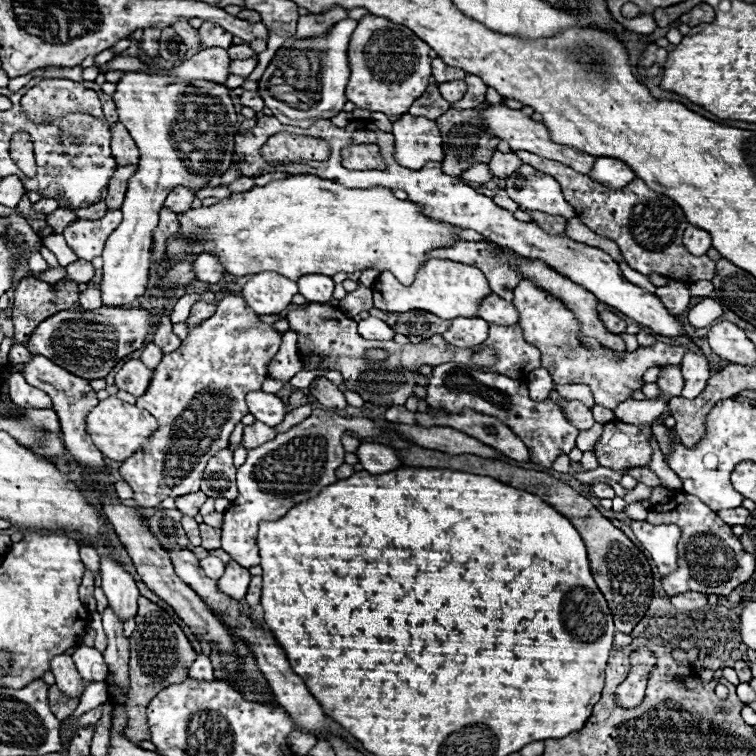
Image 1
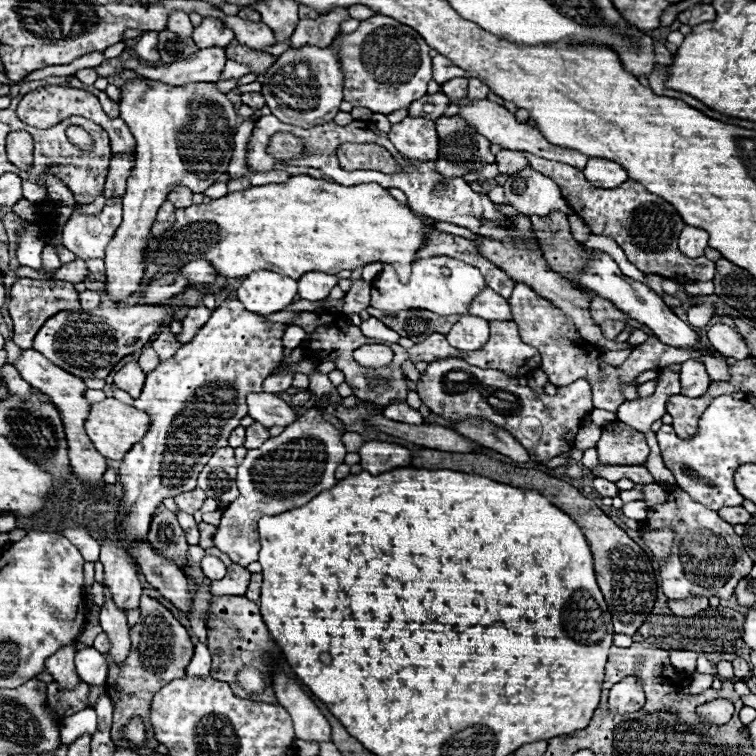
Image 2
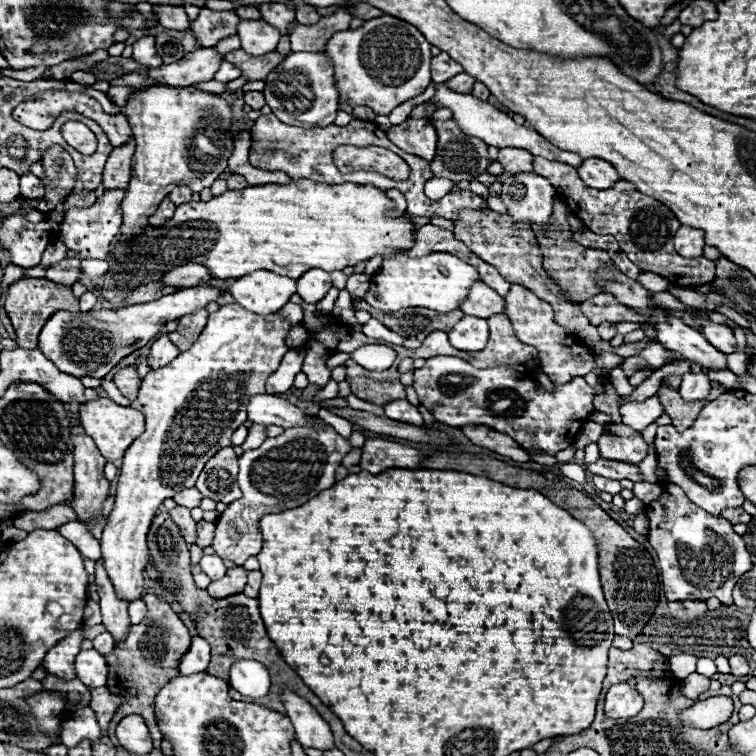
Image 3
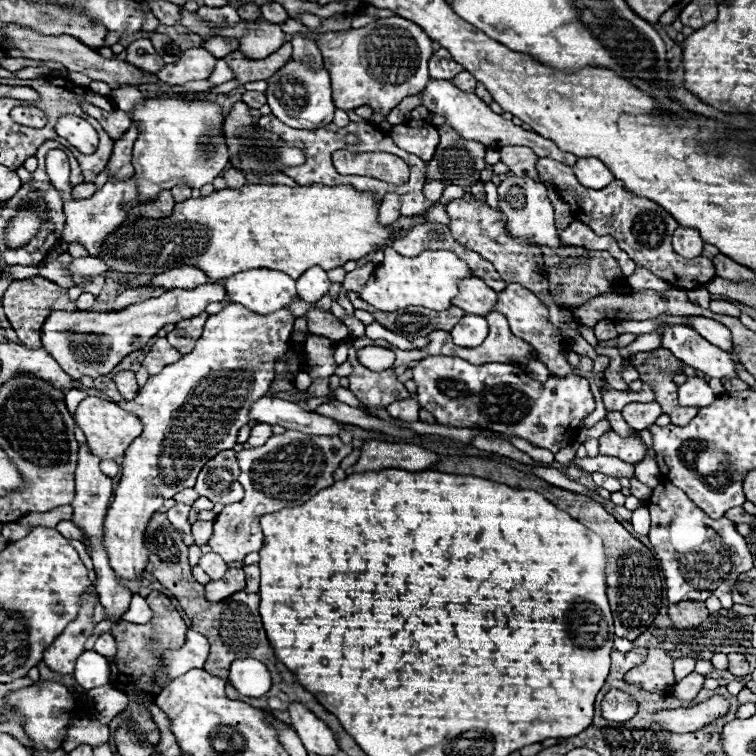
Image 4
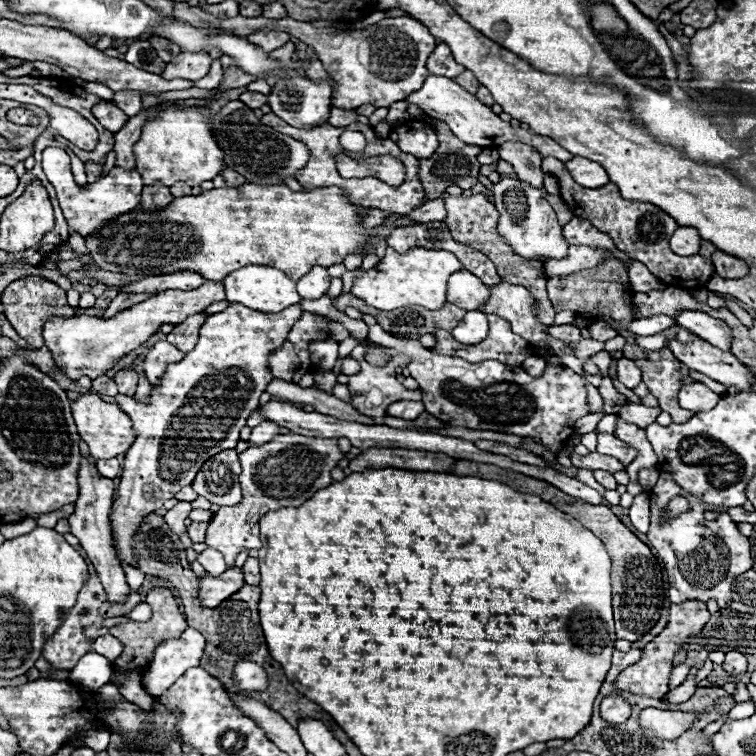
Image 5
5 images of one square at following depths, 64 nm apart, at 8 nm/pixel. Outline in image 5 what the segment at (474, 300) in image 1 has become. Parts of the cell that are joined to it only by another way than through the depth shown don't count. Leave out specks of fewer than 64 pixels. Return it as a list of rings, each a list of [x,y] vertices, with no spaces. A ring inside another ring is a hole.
[[[386,248],[386,256],[354,282],[352,294],[364,300],[368,306],[384,312],[404,306],[424,306],[428,310],[438,310],[446,304],[448,276],[460,268],[464,266],[448,250],[414,248],[408,254],[398,254],[396,250]]]

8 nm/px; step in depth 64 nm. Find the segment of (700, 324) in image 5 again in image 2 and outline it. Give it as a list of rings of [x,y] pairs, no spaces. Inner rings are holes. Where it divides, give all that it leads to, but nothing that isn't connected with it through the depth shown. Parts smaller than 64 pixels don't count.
[[[714,324],[708,330],[708,340],[712,348],[724,356],[724,358],[734,358],[734,360],[746,360],[750,358],[750,348],[746,340],[728,324]]]

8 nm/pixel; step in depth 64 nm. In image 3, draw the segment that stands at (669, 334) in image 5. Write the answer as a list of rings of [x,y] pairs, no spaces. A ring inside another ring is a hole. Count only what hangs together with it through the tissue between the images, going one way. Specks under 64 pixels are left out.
[[[464,210],[464,212],[460,212],[460,216],[456,220],[454,236],[458,240],[462,240],[468,248],[472,248],[472,252],[476,256],[480,256],[484,262],[498,268],[498,272],[510,284],[522,284],[522,286],[530,288],[538,298],[550,302],[554,312],[556,312],[554,320],[560,326],[572,330],[578,338],[588,340],[588,344],[594,350],[598,350],[598,352],[614,352],[614,354],[620,354],[620,356],[628,358],[628,356],[632,356],[634,352],[642,350],[648,344],[648,340],[642,340],[638,344],[610,346],[610,342],[600,340],[600,334],[596,332],[596,326],[592,326],[588,322],[588,318],[582,314],[582,310],[578,308],[580,304],[572,304],[572,300],[568,300],[568,296],[564,296],[564,292],[560,292],[560,286],[548,276],[548,272],[544,272],[542,254],[540,254],[540,248],[538,248],[538,242],[536,242],[536,236],[534,236],[530,224],[514,224],[508,214],[498,214],[498,212],[492,212],[492,210]]]

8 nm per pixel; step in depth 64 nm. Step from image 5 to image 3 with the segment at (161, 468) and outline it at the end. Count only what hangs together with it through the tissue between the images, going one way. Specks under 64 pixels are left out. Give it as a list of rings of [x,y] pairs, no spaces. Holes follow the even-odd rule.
[[[224,304],[210,314],[208,324],[204,326],[198,340],[184,352],[176,356],[170,364],[158,370],[150,370],[142,380],[138,398],[130,404],[132,408],[144,412],[146,432],[126,450],[124,462],[118,474],[118,492],[116,504],[106,520],[102,534],[102,560],[108,572],[108,578],[114,586],[116,596],[122,600],[134,602],[142,596],[144,590],[144,562],[148,560],[146,534],[150,528],[156,510],[166,498],[172,498],[184,488],[192,488],[204,464],[220,450],[230,446],[232,432],[246,422],[246,404],[254,394],[264,392],[266,378],[276,372],[282,362],[282,356],[288,352],[284,338],[290,330],[290,322],[272,316],[256,316],[240,308],[238,304]]]

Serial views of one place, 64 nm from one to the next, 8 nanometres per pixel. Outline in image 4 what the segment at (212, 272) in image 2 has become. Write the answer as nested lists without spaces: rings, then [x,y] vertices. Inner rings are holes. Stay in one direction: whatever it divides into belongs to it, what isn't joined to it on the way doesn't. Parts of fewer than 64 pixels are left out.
[[[184,266],[184,268],[168,270],[168,272],[164,272],[164,274],[154,276],[154,280],[152,280],[150,284],[152,284],[152,286],[162,286],[162,288],[166,288],[166,290],[172,290],[172,288],[190,290],[190,288],[196,288],[196,286],[206,284],[206,282],[208,282],[208,276],[206,276],[200,268]]]

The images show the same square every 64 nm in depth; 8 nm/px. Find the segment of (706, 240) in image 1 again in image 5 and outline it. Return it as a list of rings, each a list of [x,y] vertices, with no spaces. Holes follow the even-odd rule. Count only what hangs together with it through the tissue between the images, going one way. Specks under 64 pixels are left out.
[[[680,226],[672,240],[670,240],[670,248],[680,254],[680,256],[694,256],[698,254],[700,250],[700,244],[702,244],[702,238],[698,236],[698,230],[696,228],[688,228],[688,226]]]

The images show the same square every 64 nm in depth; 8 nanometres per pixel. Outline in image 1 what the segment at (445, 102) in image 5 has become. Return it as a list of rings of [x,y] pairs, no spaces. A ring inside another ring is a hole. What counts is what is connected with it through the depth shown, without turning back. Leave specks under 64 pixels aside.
[[[490,106],[490,108],[486,108],[486,110],[482,112],[482,122],[484,122],[484,126],[486,126],[490,132],[494,132],[494,136],[498,136],[500,140],[506,140],[512,150],[528,150],[528,152],[538,154],[538,156],[542,156],[542,158],[550,158],[550,160],[562,162],[562,164],[574,168],[574,170],[580,172],[580,174],[590,174],[590,172],[592,172],[592,164],[596,162],[596,156],[590,156],[590,154],[586,154],[586,152],[580,152],[580,150],[574,150],[574,148],[560,146],[560,144],[552,142],[546,124],[534,120],[532,116],[522,114],[520,110],[512,110],[512,108],[508,108],[508,106]]]

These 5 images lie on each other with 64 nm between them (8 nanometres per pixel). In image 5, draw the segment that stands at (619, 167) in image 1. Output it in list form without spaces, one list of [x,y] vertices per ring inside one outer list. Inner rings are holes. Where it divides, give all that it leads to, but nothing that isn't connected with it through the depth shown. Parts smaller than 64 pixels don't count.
[[[574,156],[570,162],[566,162],[566,168],[570,170],[572,178],[584,188],[600,188],[610,182],[608,172],[600,164],[592,162],[588,158]]]

